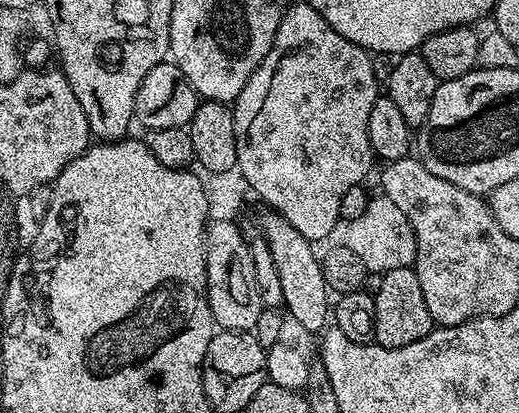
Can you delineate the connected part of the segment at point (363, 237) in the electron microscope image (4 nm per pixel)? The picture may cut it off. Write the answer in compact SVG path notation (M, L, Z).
M384 195L374 196L363 215L338 224L331 237L336 244L359 255L366 270L371 273L382 274L392 269L408 269L417 260L415 231L411 231L407 215L403 215L403 211L399 211L399 207L395 207L395 203L391 203L391 199Z

